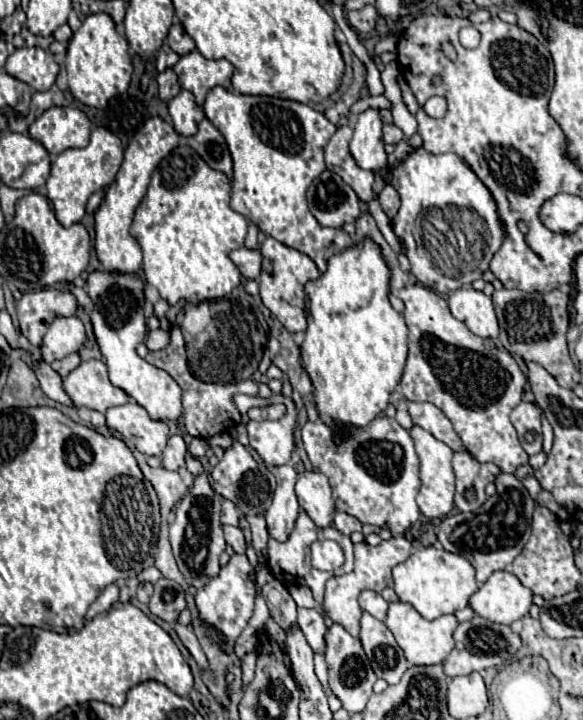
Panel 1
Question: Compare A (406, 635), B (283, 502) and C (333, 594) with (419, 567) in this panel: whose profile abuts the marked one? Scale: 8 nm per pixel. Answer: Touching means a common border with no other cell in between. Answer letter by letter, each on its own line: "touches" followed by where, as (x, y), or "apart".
A: touches (420, 614)
B: apart
C: touches (398, 564)

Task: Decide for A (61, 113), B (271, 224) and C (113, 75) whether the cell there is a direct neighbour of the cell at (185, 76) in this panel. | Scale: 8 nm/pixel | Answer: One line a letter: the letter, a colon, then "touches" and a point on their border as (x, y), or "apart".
A: apart
B: touches (213, 88)
C: apart

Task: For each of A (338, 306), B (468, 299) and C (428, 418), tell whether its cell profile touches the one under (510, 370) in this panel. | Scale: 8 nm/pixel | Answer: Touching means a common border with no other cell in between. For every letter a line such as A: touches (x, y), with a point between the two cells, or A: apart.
A: touches (407, 350)
B: touches (466, 324)
C: touches (446, 418)

